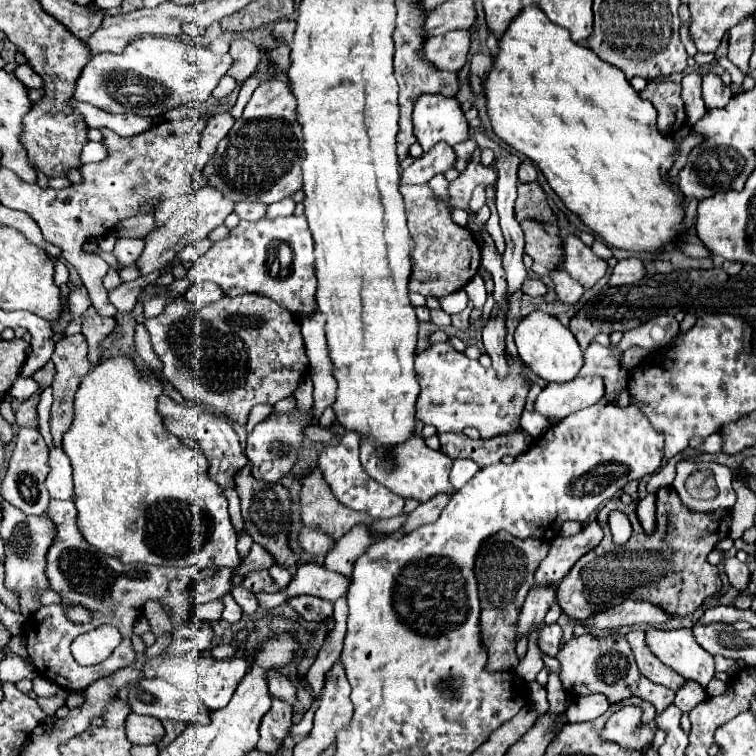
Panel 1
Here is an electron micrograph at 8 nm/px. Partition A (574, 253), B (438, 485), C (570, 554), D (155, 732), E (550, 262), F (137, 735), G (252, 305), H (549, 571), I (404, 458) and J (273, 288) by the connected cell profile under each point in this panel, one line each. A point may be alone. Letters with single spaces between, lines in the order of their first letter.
A
B I
C H
D F
E
G
J

